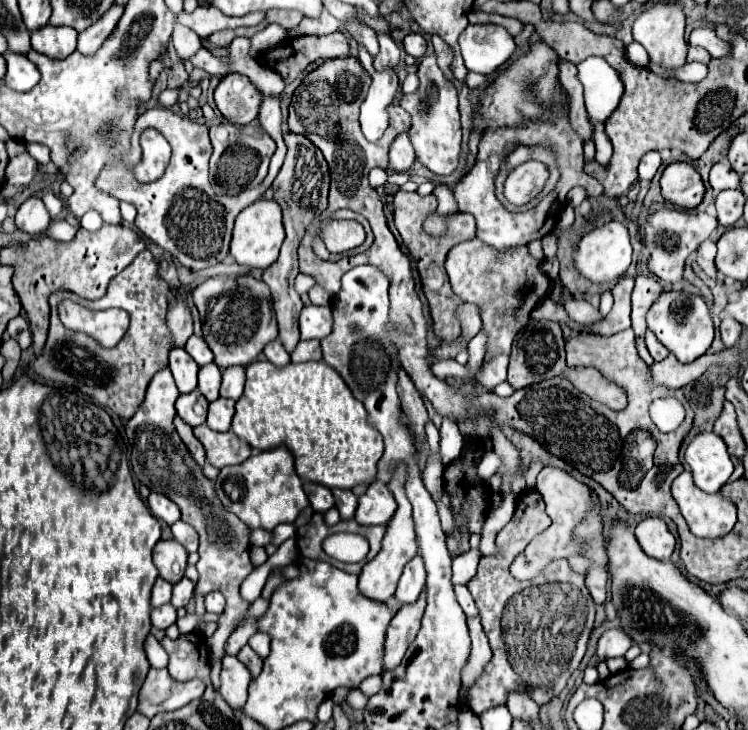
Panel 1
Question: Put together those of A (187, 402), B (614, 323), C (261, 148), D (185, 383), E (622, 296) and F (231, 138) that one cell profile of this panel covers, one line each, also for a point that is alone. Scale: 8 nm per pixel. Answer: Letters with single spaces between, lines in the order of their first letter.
A
B E
C F
D

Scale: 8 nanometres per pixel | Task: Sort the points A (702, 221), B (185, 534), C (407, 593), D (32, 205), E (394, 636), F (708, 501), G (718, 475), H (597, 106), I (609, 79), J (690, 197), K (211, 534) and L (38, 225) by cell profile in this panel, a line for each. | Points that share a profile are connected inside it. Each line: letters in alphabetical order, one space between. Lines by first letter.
A
B
C
D L
E
F
G
H I
J
K

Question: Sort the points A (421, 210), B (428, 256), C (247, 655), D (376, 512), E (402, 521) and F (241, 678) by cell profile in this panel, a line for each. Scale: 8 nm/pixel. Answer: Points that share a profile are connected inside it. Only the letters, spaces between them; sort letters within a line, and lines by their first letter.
A B
C
D
E
F

